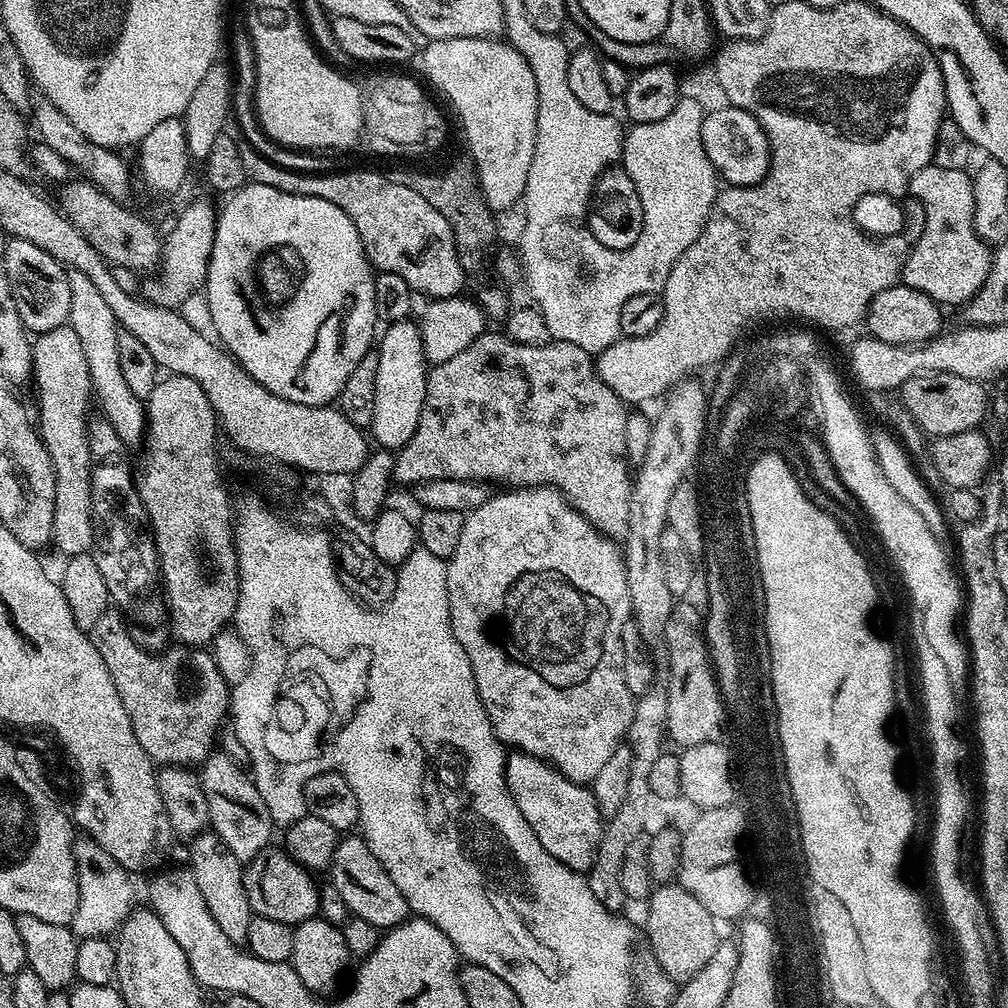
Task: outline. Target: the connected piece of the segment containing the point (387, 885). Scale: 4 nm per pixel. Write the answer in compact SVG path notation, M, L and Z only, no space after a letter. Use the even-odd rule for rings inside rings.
M348 834L341 839L334 850L330 875L331 887L342 894L342 902L346 902L349 913L365 919L376 929L396 928L409 919L408 903L406 898L402 898L402 890L398 890L398 886L394 886L394 881L390 879L390 874L386 874L386 866L382 866L382 862L374 858L374 850L370 850L363 835Z

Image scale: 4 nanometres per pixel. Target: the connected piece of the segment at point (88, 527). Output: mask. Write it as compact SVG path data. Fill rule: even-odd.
M67 324L58 326L49 332L39 333L32 340L32 374L31 383L36 383L36 408L40 411L40 420L38 416L38 431L40 440L46 446L46 450L52 459L54 466L54 478L56 479L56 493L54 494L54 530L52 531L52 544L58 551L64 552L65 557L83 556L93 547L92 528L94 529L94 501L92 498L92 451L88 449L88 426L90 423L90 415L88 416L88 403L92 404L94 393L92 391L92 379L90 378L90 366L86 366L86 353L82 351L82 342L78 339L78 334L74 334L74 330Z

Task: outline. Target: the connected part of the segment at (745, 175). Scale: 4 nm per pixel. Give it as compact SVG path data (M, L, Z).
M732 105L707 111L700 133L707 157L716 168L717 175L723 181L725 179L729 187L756 185L768 173L771 160L769 139L761 124L748 111Z

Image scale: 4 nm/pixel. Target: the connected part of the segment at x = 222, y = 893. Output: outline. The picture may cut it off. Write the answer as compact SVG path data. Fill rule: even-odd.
M205 830L200 835L192 837L190 847L192 873L196 876L198 890L202 890L202 898L206 898L206 907L209 908L214 922L218 922L218 930L222 930L222 934L226 934L226 938L234 945L243 945L250 934L250 922L254 913L246 898L242 863L213 830Z

